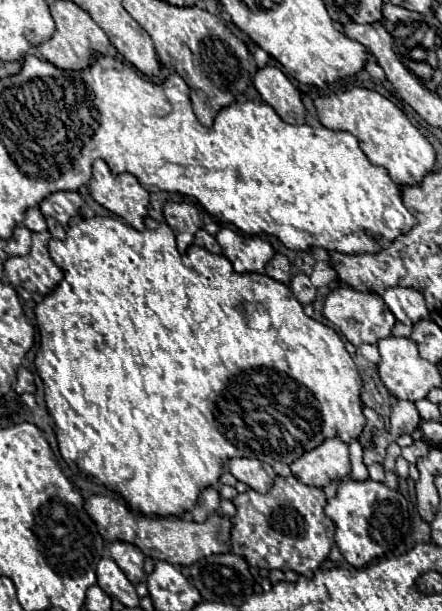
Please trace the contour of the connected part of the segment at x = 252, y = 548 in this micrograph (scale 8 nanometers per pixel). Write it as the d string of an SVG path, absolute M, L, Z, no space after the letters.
M293 475L289 477L277 477L269 493L257 493L253 489L247 489L245 493L239 493L233 499L233 505L237 507L231 529L231 553L243 557L251 567L259 569L281 569L281 571L295 571L297 575L313 575L319 565L325 561L333 547L333 535L335 525L329 517L325 517L323 507L327 499L325 493L317 487L309 487L299 483Z

